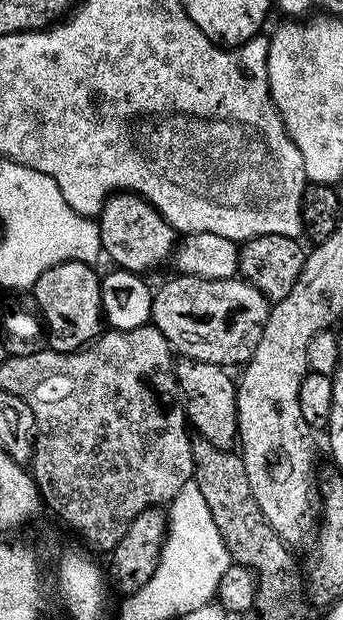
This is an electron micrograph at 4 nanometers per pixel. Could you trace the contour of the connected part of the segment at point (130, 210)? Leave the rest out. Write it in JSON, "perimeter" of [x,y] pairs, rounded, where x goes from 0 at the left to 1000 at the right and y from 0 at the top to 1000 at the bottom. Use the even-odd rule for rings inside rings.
{"perimeter":[[[344,308],[318,316],[280,356],[303,416],[318,416],[332,432],[420,445],[423,437],[490,426],[516,402],[522,374],[417,316],[385,308]]]}

